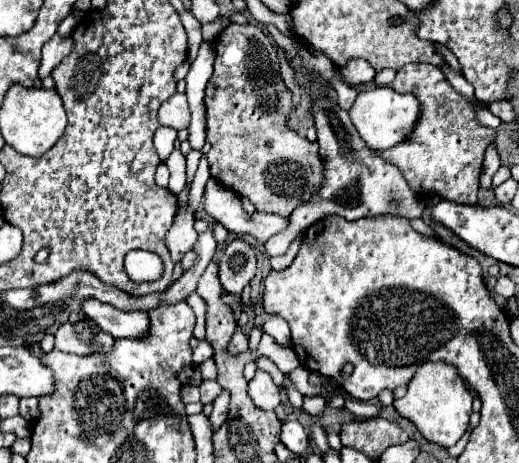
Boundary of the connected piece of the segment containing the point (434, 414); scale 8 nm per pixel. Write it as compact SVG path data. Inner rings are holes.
M446 361L424 363L408 383L406 395L394 401L394 409L402 417L410 419L428 441L434 441L442 447L452 447L468 427L468 417L472 413L472 395L454 365Z

